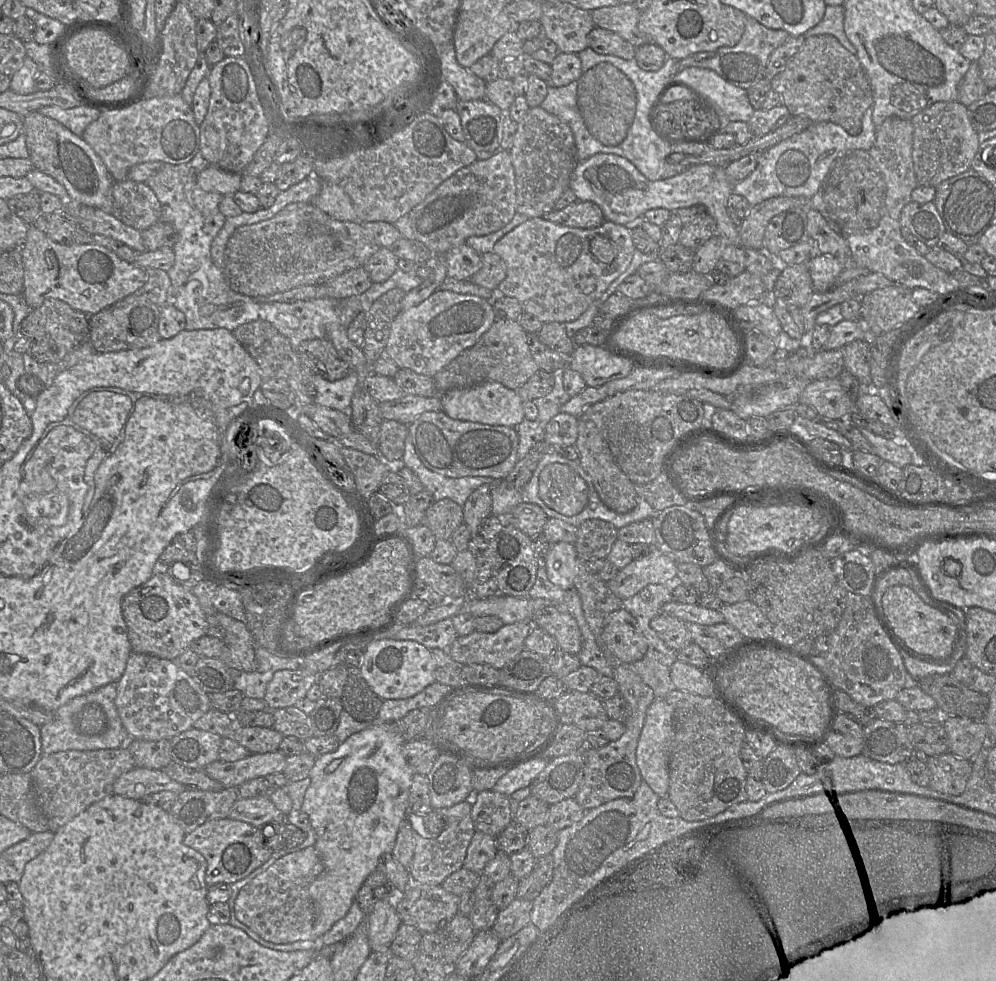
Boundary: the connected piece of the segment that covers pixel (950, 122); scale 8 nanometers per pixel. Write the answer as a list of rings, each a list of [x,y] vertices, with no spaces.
[[[957,101],[936,102],[914,115],[911,121],[914,128],[912,159],[918,186],[936,187],[944,180],[971,169],[980,142],[965,105]]]

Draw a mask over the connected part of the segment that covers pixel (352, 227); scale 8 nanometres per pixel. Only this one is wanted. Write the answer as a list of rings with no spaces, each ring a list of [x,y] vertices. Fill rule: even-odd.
[[[296,202],[287,205],[269,220],[238,227],[226,244],[222,272],[229,287],[236,293],[252,298],[270,296],[300,286],[325,284],[350,269],[363,267],[379,249],[380,245],[359,221],[338,221],[312,203]]]

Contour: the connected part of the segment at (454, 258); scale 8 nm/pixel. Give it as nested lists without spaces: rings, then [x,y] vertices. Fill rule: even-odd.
[[[466,243],[447,252],[447,277],[469,280],[482,266],[481,254]]]

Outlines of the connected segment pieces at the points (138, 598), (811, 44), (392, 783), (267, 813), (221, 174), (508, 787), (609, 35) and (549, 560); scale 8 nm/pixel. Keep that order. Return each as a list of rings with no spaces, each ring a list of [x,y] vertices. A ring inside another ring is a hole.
[[[156,574],[123,597],[122,614],[134,653],[173,661],[190,647],[192,641],[207,635],[207,616],[191,589],[177,584],[167,574]]]
[[[829,34],[805,38],[801,48],[770,81],[771,90],[781,96],[791,116],[806,116],[813,123],[833,122],[850,135],[861,132],[862,116],[873,103],[870,82],[857,56]]]
[[[396,723],[373,725],[352,734],[335,751],[321,755],[315,761],[309,775],[311,783],[304,796],[302,811],[308,815],[316,833],[314,846],[323,863],[322,873],[309,887],[316,912],[316,937],[322,936],[348,913],[361,885],[377,869],[380,856],[392,853],[394,849],[399,827],[406,818],[410,787],[415,774],[403,754],[405,742]]]
[[[268,794],[254,798],[239,798],[232,805],[228,818],[246,822],[258,828],[268,823],[286,822],[286,815],[276,808]]]
[[[209,165],[197,176],[198,186],[208,193],[219,193],[223,196],[233,196],[240,190],[241,173],[233,173],[214,165]]]
[[[537,757],[510,768],[510,770],[502,776],[493,790],[510,796],[513,792],[530,787],[536,777],[545,769],[549,760],[544,757]]]
[[[597,26],[589,32],[587,45],[599,54],[617,56],[626,60],[635,58],[635,46],[618,34]]]
[[[555,543],[544,561],[550,582],[565,591],[573,589],[579,572],[579,558],[574,544]]]

